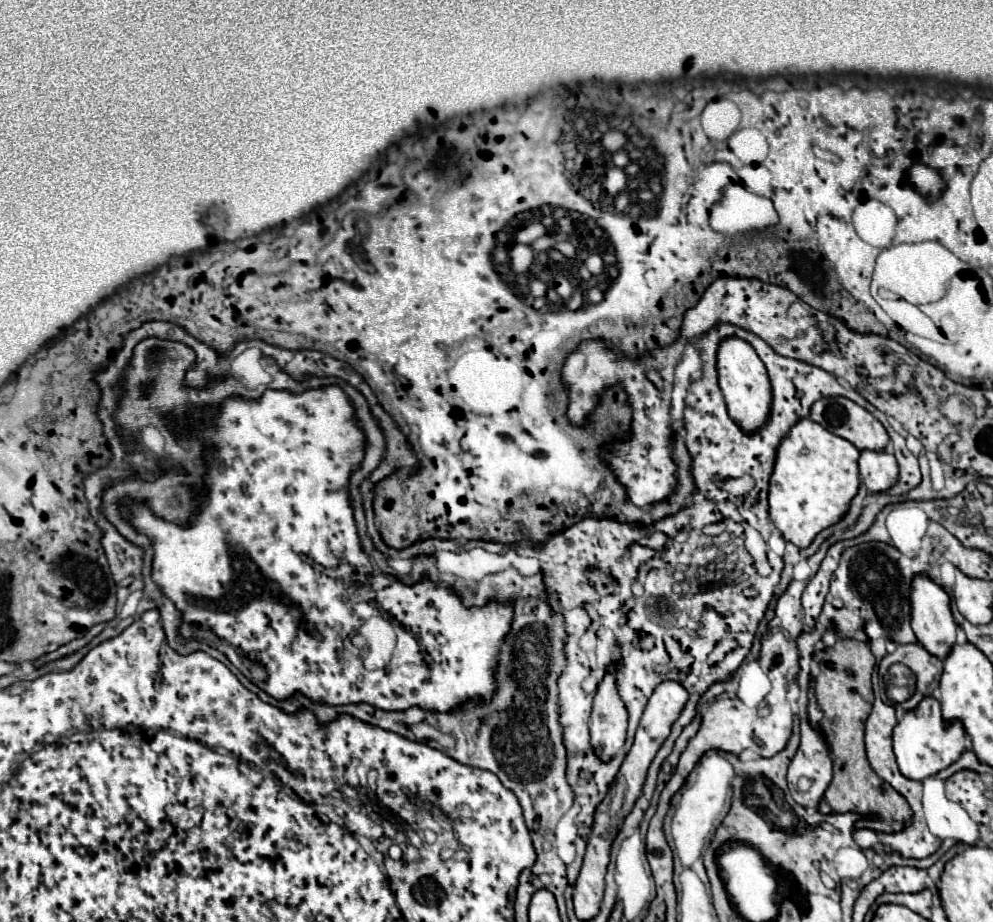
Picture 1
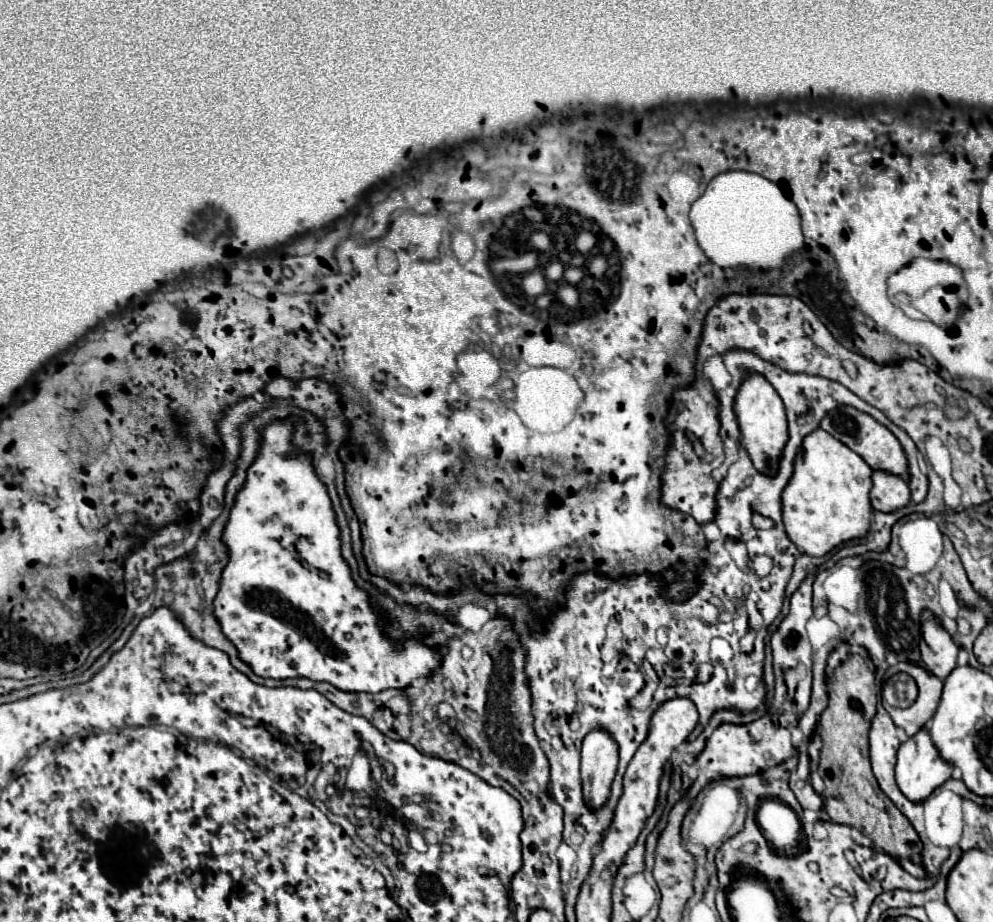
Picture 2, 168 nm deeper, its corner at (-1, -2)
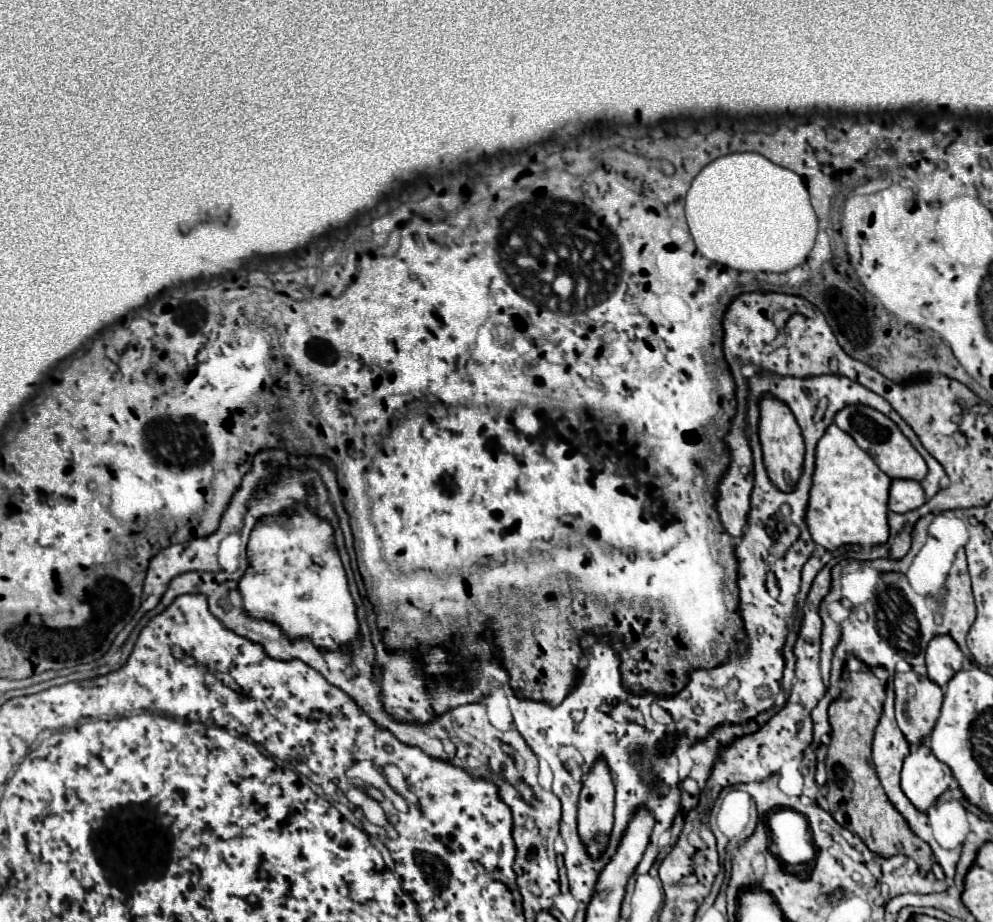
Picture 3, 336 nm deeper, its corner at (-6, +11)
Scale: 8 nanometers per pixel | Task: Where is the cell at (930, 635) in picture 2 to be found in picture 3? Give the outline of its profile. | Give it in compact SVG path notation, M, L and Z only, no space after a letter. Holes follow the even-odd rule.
M936 636L926 650L926 670L928 680L936 682L940 688L944 688L950 678L962 670L962 652L956 646L956 642L950 636Z

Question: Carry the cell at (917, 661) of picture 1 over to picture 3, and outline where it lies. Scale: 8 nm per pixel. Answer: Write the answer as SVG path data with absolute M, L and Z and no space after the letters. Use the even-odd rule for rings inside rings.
M910 670L906 674L896 674L894 686L896 686L898 728L902 730L902 734L910 746L918 746L932 734L932 728L936 726L940 706L942 706L942 688L936 686L934 682L930 682L926 676L918 676L914 670Z

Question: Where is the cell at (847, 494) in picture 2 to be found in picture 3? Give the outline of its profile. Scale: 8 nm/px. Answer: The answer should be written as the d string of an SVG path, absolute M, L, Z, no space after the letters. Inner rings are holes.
M832 424L820 438L816 448L816 470L812 476L808 530L812 540L826 550L836 550L846 544L880 546L890 536L888 526L888 492L890 478L876 466L846 432Z

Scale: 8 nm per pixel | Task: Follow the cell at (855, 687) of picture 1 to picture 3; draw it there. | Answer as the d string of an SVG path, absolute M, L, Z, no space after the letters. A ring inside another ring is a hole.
M868 670L852 674L842 696L830 704L830 726L832 726L832 742L828 746L826 756L826 772L828 772L828 812L832 818L854 832L874 854L882 858L890 858L896 854L904 854L912 858L920 870L932 870L932 850L926 842L922 842L900 816L900 812L890 804L872 762L872 738L876 724L882 716L884 704L884 688L880 680Z

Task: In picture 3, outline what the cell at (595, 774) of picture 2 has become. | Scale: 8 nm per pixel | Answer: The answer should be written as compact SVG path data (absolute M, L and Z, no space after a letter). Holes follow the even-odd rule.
M600 760L588 772L588 778L582 784L580 804L578 804L578 834L590 858L598 858L604 852L604 846L608 846L608 838L610 838L612 824L614 824L612 810L614 810L614 782L612 782L606 762Z

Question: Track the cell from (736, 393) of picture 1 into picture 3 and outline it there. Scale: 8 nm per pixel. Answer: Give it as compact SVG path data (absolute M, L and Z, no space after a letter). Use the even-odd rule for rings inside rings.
M762 398L760 402L760 444L764 452L764 466L772 480L772 484L782 492L792 492L798 484L804 464L804 440L800 434L800 426L792 418L792 412L784 402L776 402L774 398Z

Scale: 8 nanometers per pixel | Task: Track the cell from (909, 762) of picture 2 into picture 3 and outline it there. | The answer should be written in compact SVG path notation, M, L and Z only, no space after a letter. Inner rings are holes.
M928 742L914 746L904 760L900 788L920 812L928 812L940 794L950 788L952 772L928 748Z

